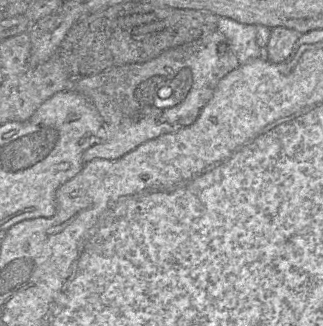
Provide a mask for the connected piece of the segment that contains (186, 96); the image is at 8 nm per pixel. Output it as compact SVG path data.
M215 30L149 61L72 79L70 89L95 106L106 131L104 142L84 151L84 164L94 159L119 159L147 141L191 125L212 98L220 80L239 66L228 39Z

